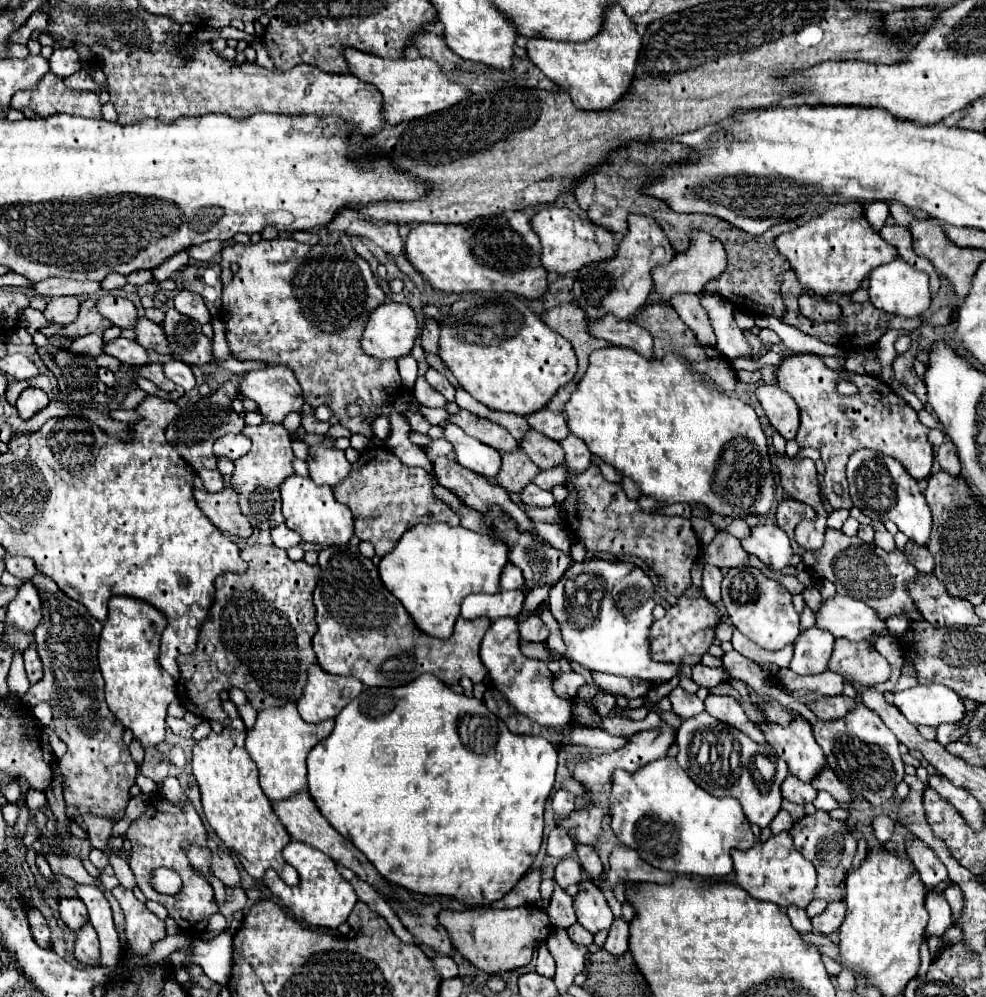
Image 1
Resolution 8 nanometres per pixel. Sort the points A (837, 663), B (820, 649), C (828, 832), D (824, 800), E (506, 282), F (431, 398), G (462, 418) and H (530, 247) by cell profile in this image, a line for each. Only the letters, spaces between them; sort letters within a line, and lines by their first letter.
A
B
C
D
E H
F
G

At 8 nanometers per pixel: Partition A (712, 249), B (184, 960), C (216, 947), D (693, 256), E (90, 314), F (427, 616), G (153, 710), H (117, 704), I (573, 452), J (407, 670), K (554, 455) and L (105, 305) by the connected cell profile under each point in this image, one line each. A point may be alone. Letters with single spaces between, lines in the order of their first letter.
A D
B C
E
F
G H
I
J
K
L

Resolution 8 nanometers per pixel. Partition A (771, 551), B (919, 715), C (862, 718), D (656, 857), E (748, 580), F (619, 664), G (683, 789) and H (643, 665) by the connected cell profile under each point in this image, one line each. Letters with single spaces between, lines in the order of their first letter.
A
B
C
D G
E
F H

